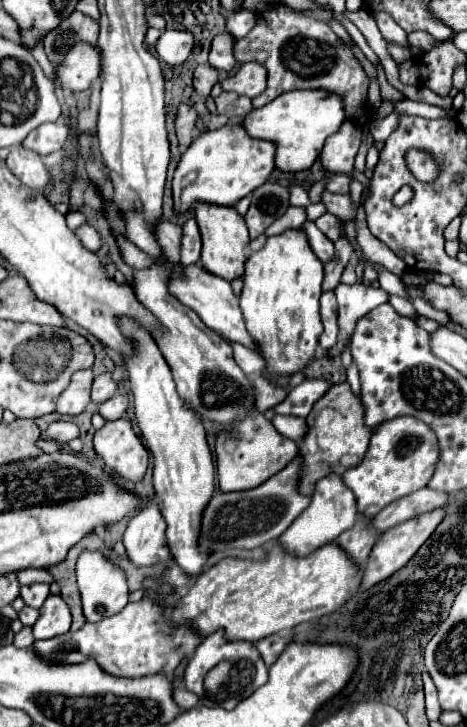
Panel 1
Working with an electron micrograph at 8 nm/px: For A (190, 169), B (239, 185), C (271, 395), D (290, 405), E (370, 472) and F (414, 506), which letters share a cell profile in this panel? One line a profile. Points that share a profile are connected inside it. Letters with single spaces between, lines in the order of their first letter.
A B
C
D
E
F

